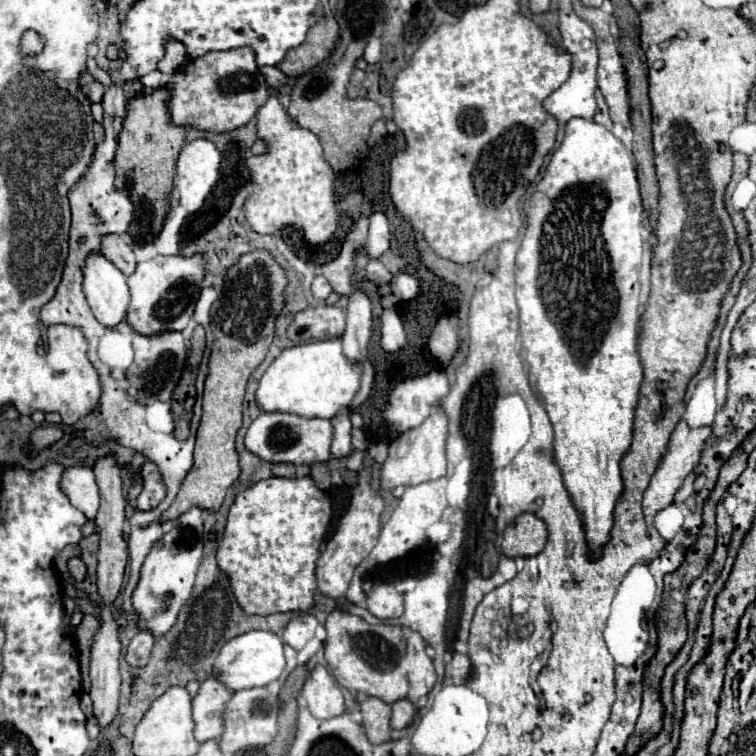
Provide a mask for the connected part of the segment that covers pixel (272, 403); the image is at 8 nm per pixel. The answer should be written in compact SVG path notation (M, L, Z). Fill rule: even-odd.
M338 339L310 341L284 349L266 369L256 389L256 403L268 413L296 413L300 417L332 419L342 407L348 407L360 389L362 367L350 363L342 353Z

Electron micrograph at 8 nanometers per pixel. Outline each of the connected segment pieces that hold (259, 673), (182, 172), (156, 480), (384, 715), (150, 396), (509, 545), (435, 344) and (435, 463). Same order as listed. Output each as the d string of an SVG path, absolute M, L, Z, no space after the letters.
M248 631L234 639L230 639L218 653L212 675L216 681L220 681L230 691L238 689L250 689L250 687L264 687L272 681L276 681L284 671L284 649L282 649L282 637L268 633L268 631Z
M196 139L182 147L176 161L174 189L180 193L182 207L190 213L204 205L204 199L216 185L220 161L220 151L206 139Z
M144 463L142 467L142 477L144 477L144 489L138 497L138 509L154 509L166 495L166 489L162 485L160 473L154 463Z
M366 697L360 703L360 713L364 717L362 727L370 743L384 743L390 739L390 705L376 699L376 697Z
M166 331L154 337L134 335L132 347L134 347L134 361L126 369L128 395L134 401L140 401L142 405L150 405L154 401L168 401L172 397L172 391L180 379L186 361L186 345L182 333Z
M522 513L506 527L502 539L502 553L506 557L534 557L546 545L546 525L534 513Z
M452 315L452 317L442 317L430 339L428 339L428 347L430 347L430 353L442 363L442 365L448 365L454 357L454 353L458 351L458 315Z
M442 411L432 413L422 425L410 429L388 443L388 457L380 465L380 487L396 489L408 485L420 485L432 479L446 475L446 437L448 437L448 419Z

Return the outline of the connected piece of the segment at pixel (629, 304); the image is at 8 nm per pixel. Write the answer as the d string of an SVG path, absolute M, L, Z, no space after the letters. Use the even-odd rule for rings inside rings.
M574 117L566 123L566 133L560 143L560 147L552 153L550 163L544 171L542 181L536 185L534 193L524 203L526 213L526 233L520 243L518 255L516 255L516 301L520 309L520 341L522 341L522 357L528 361L528 377L530 387L536 393L536 399L542 399L542 405L552 421L554 427L554 457L556 463L562 469L564 485L576 505L576 509L582 513L586 539L590 549L598 555L602 545L608 541L610 529L612 529L612 513L614 505L624 489L622 475L620 475L620 459L630 447L632 441L632 421L634 421L634 409L638 403L638 389L642 383L642 365L638 357L638 305L640 305L640 267L642 267L642 231L640 231L640 219L642 219L642 199L638 189L636 171L632 167L632 157L628 155L626 147L620 139L616 139L604 125L598 125L596 121Z

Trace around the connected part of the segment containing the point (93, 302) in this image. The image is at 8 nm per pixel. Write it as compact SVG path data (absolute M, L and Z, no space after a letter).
M102 253L86 255L82 291L94 317L102 325L114 327L126 319L126 307L130 301L126 275Z

